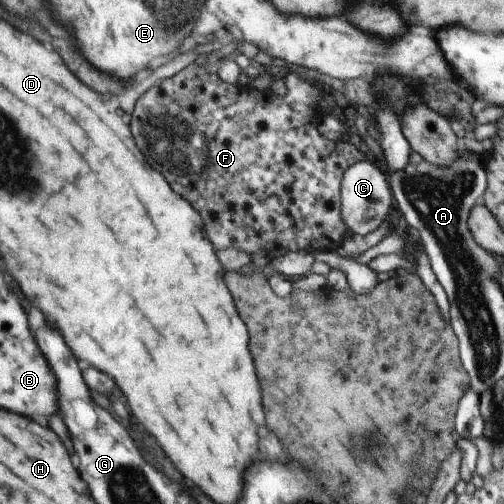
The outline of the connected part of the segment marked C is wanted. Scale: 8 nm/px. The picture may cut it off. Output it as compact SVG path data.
M357 161L343 172L340 182L340 215L350 234L373 232L391 213L391 191L385 177L372 161Z

